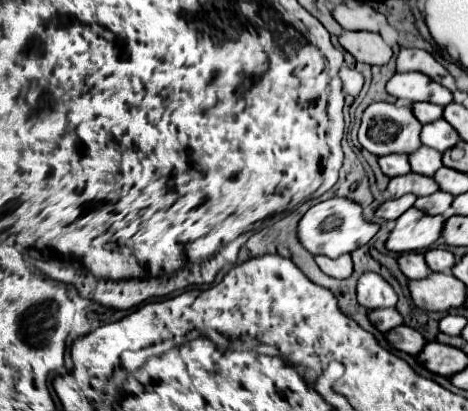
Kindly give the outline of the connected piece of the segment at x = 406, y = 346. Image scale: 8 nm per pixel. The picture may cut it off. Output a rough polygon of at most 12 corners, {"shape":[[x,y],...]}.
{"shape":[[405,324],[385,334],[391,348],[417,356],[425,346],[421,332]]}

